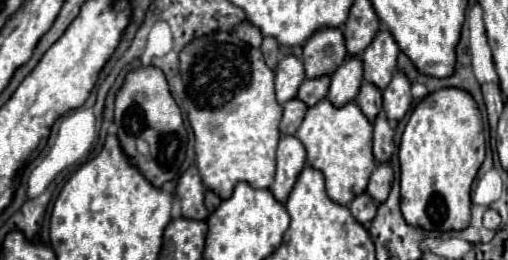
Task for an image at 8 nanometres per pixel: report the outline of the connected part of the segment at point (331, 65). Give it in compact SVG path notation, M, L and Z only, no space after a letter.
M326 27L316 31L304 43L302 63L306 69L306 77L318 77L318 73L332 73L338 65L342 65L342 57L346 57L342 31L338 27Z

